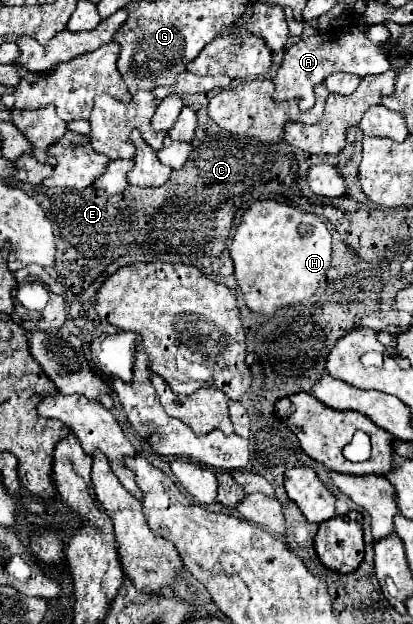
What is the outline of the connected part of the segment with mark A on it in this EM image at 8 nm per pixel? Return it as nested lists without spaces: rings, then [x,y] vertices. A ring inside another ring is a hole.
[[[358,23],[352,25],[348,31],[336,29],[322,35],[312,35],[308,39],[302,39],[286,49],[282,65],[274,77],[274,99],[276,101],[290,101],[300,99],[302,109],[310,109],[314,103],[314,85],[322,83],[330,73],[344,71],[352,75],[376,75],[388,71],[388,57],[382,53],[380,47],[376,47],[364,33],[366,25]]]

